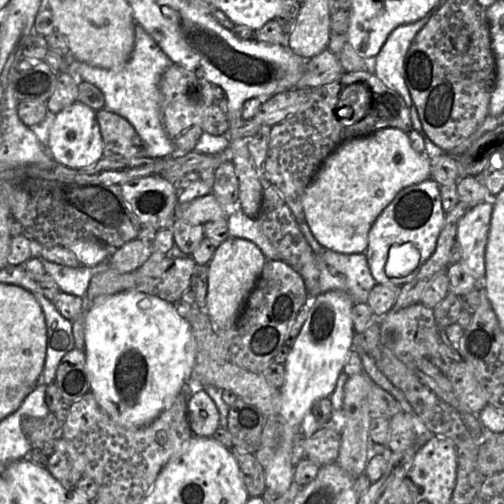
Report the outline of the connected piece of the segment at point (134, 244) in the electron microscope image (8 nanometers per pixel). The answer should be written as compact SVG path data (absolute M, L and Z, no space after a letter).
M134 239L118 249L111 249L110 268L121 273L133 272L154 252L153 243Z

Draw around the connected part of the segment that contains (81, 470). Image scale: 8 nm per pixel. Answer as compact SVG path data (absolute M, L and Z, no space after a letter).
M60 437L54 453L48 459L47 469L65 488L75 489L85 475L85 462L73 445Z

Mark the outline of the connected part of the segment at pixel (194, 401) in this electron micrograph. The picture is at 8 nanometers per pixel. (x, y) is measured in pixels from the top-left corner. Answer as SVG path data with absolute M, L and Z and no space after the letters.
M204 389L188 399L188 419L195 436L212 437L219 426L219 411Z

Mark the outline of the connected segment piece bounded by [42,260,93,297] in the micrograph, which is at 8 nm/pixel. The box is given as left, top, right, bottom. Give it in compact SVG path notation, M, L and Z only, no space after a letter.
M42 260L44 268L57 283L61 292L66 292L75 296L85 297L92 270L90 267L80 265L79 267L68 267L54 262Z

